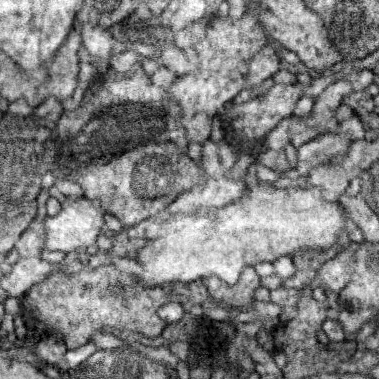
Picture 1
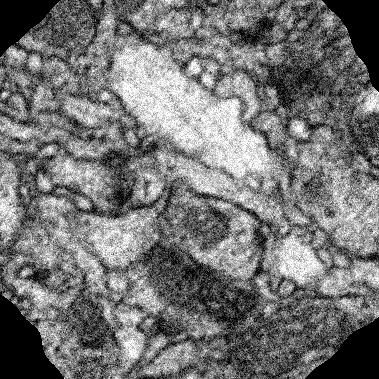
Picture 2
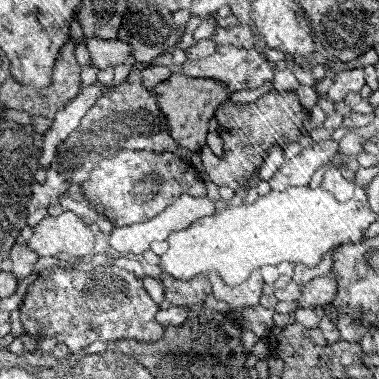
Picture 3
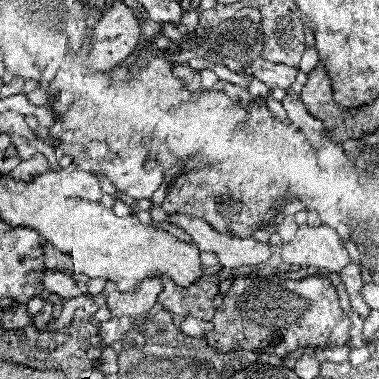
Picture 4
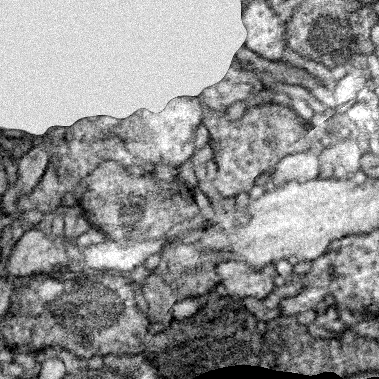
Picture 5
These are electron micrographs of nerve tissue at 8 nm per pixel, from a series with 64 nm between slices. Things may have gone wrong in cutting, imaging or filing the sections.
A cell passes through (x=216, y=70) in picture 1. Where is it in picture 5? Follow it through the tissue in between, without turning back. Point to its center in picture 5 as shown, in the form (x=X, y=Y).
(x=160, y=128)

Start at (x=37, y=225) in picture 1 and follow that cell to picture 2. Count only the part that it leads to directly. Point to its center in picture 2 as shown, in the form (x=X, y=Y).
(x=338, y=283)

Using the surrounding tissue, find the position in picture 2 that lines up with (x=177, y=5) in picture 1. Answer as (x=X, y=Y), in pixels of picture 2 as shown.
(x=50, y=311)

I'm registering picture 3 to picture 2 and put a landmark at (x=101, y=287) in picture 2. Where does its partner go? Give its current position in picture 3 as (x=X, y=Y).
(x=166, y=60)

